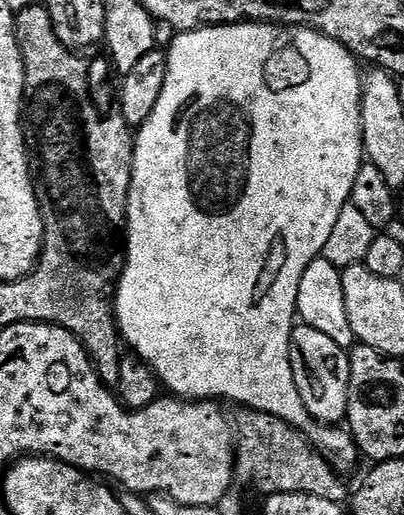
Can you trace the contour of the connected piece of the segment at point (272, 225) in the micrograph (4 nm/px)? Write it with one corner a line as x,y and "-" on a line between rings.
232,22
222,26
200,26
198,30
184,30
174,35
171,47
166,47
167,75
165,76
165,88
161,88
161,100
157,100
157,108
153,108
153,116
145,120
143,126
138,127
134,135
135,159
133,160
133,172
131,173
131,187
129,188
129,200
127,201
127,229
125,231
125,261
123,274
115,287
115,325
119,328
120,339
131,345
130,353
140,358
159,379
162,389
168,395
184,400
224,400
240,402
240,407
248,410
260,410
262,414
269,414
273,418
280,418
282,422
288,422
294,430
299,430
309,439
326,458
331,459
331,467
347,476
358,462
361,462
359,449
355,446
355,439
346,429
335,424
318,422
305,408
301,400
301,392
297,388
297,380
293,376
293,364
291,363
291,332
297,325
298,308
297,296
301,283
301,276
311,261
322,255
326,241
336,227
338,214
351,201
353,192
353,180
357,180
357,172
365,164
363,152
363,125
361,124
361,100
363,99
363,74
360,59
356,58
350,50
345,49
337,40
326,38
315,30
308,30
305,26
285,26
269,22

